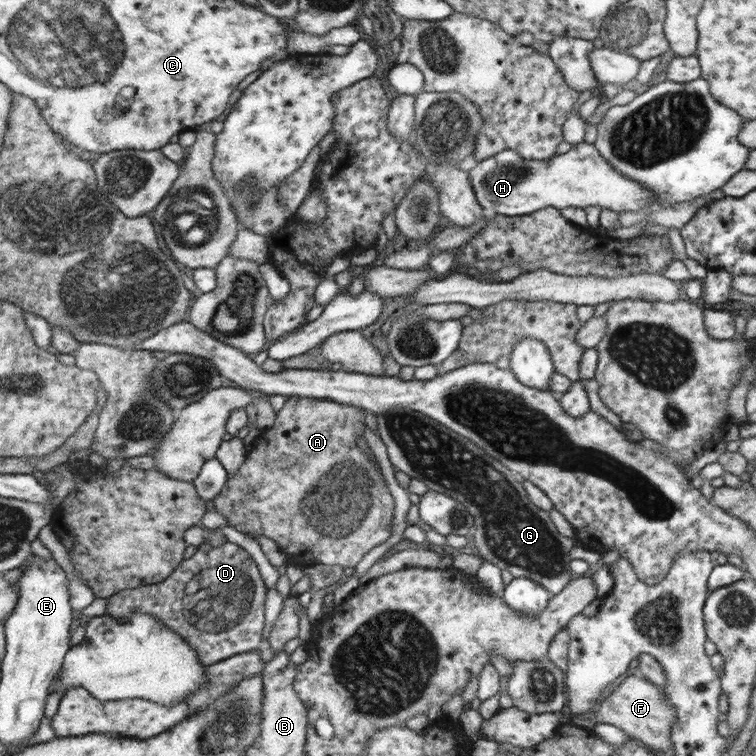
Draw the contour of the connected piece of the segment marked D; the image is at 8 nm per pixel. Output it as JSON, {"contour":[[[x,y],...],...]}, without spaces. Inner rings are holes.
{"contour":[[[205,541],[169,579],[121,591],[108,600],[107,613],[117,620],[127,622],[134,612],[151,614],[161,620],[165,626],[185,637],[205,665],[249,652],[257,648],[262,638],[265,586],[249,554],[228,541],[217,546],[210,546]]]}

